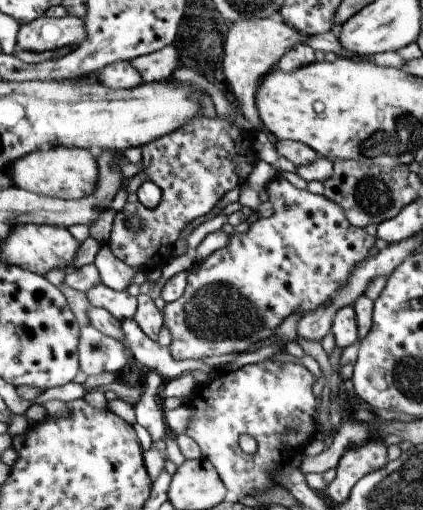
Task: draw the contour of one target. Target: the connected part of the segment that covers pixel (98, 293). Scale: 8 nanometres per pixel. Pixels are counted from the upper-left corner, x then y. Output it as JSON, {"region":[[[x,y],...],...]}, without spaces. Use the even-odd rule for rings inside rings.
{"region":[[[105,284],[91,287],[89,291],[85,292],[85,295],[87,295],[91,306],[106,309],[115,319],[121,322],[125,319],[133,319],[133,315],[137,313],[139,307],[137,297],[126,291],[111,289]]]}

